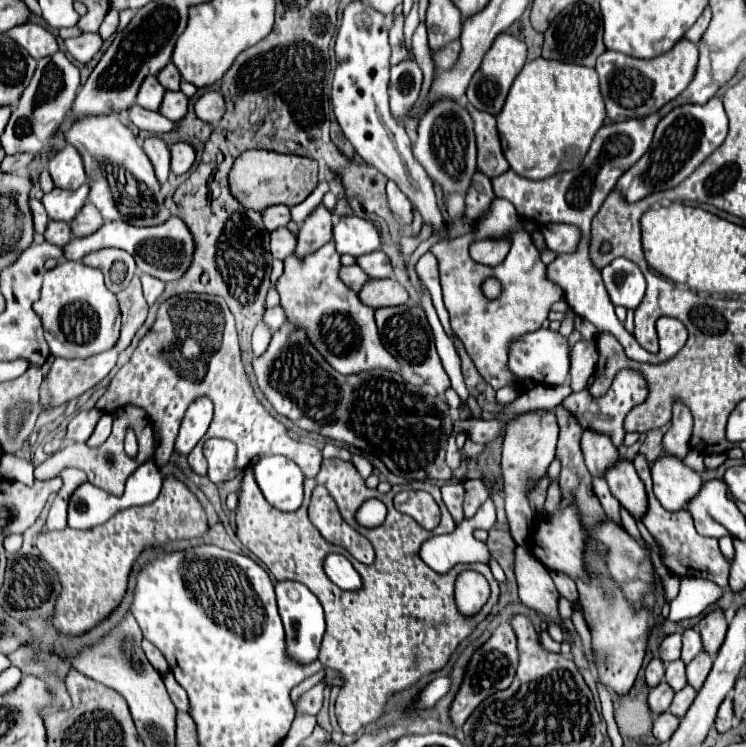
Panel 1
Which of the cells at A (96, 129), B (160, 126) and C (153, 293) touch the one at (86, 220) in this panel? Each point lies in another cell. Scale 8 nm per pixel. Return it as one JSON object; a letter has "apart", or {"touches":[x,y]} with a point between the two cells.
{"A":{"touches":[96,209]},"B":"apart","C":"apart"}

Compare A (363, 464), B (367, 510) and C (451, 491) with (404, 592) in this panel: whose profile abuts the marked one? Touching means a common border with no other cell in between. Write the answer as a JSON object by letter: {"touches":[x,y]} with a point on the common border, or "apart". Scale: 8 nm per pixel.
{"A":{"touches":[356,470]},"B":{"touches":[361,505]},"C":{"touches":[447,507]}}

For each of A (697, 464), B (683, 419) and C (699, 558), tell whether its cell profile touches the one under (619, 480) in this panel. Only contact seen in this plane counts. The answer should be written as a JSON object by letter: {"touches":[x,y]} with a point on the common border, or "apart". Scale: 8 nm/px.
{"A":"apart","B":"apart","C":{"touches":[644,488]}}

